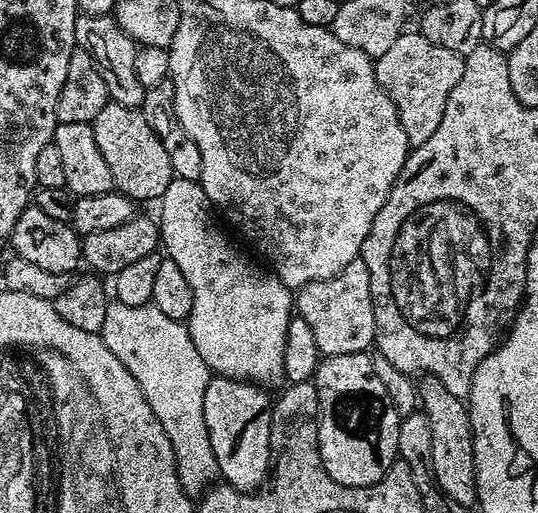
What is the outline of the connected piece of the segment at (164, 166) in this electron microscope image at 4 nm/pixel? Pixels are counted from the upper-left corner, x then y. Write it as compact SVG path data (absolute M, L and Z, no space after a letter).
M109 102L102 106L102 111L98 113L98 118L92 120L91 126L94 130L94 142L98 142L98 150L102 150L106 166L110 166L115 191L130 197L134 202L159 201L174 177L170 158L166 155L158 134L150 130L150 122L146 122L143 111Z

